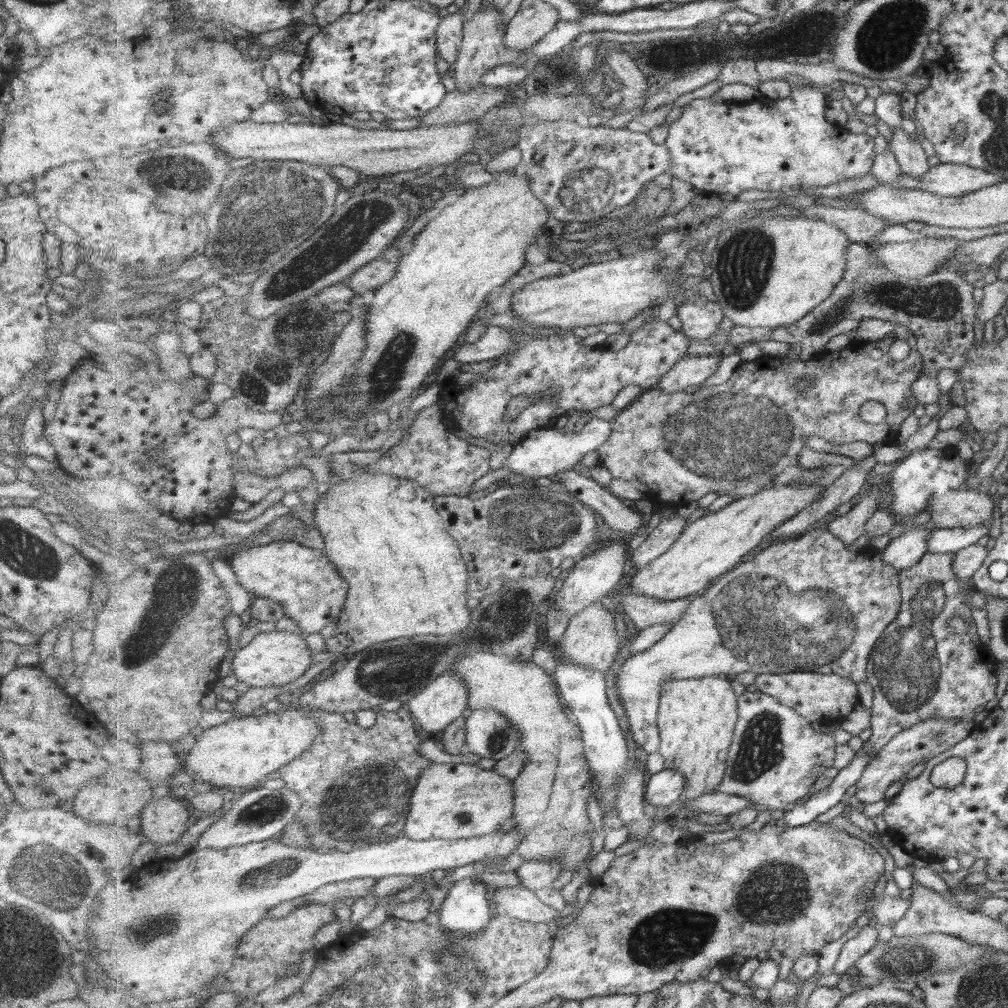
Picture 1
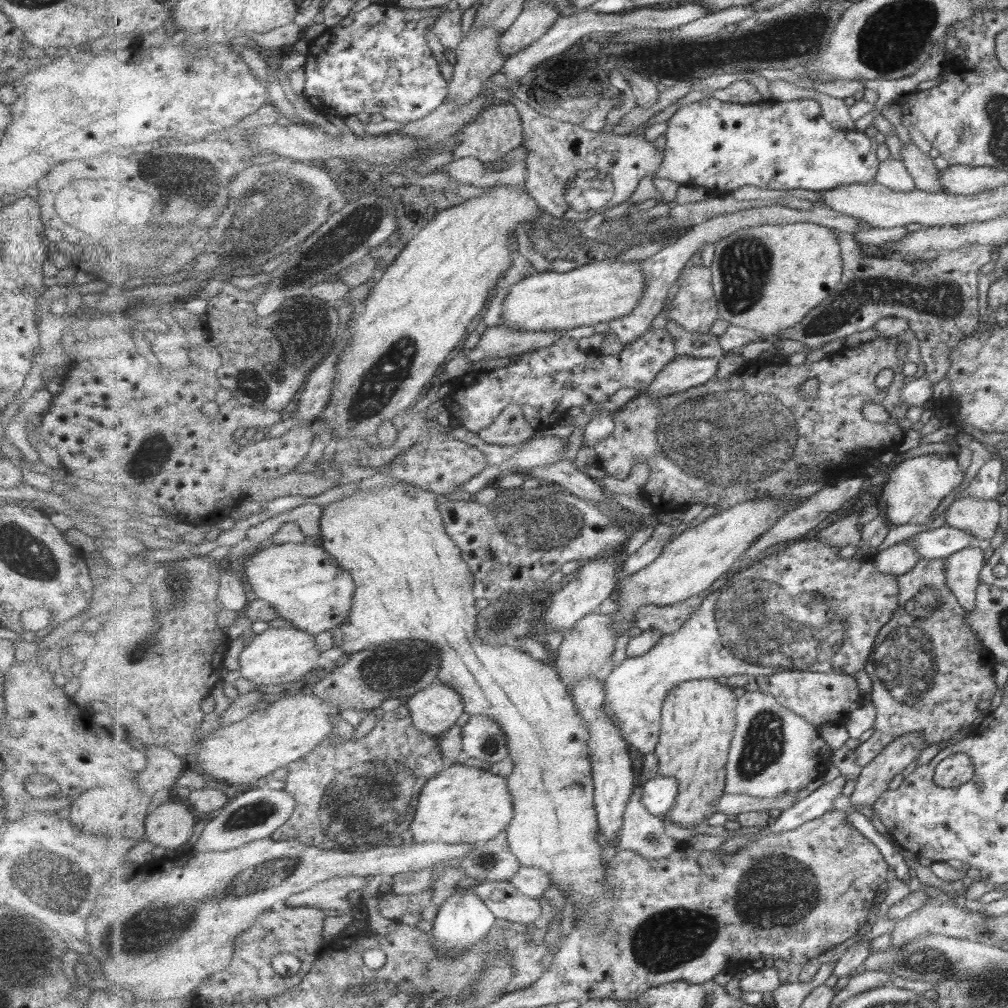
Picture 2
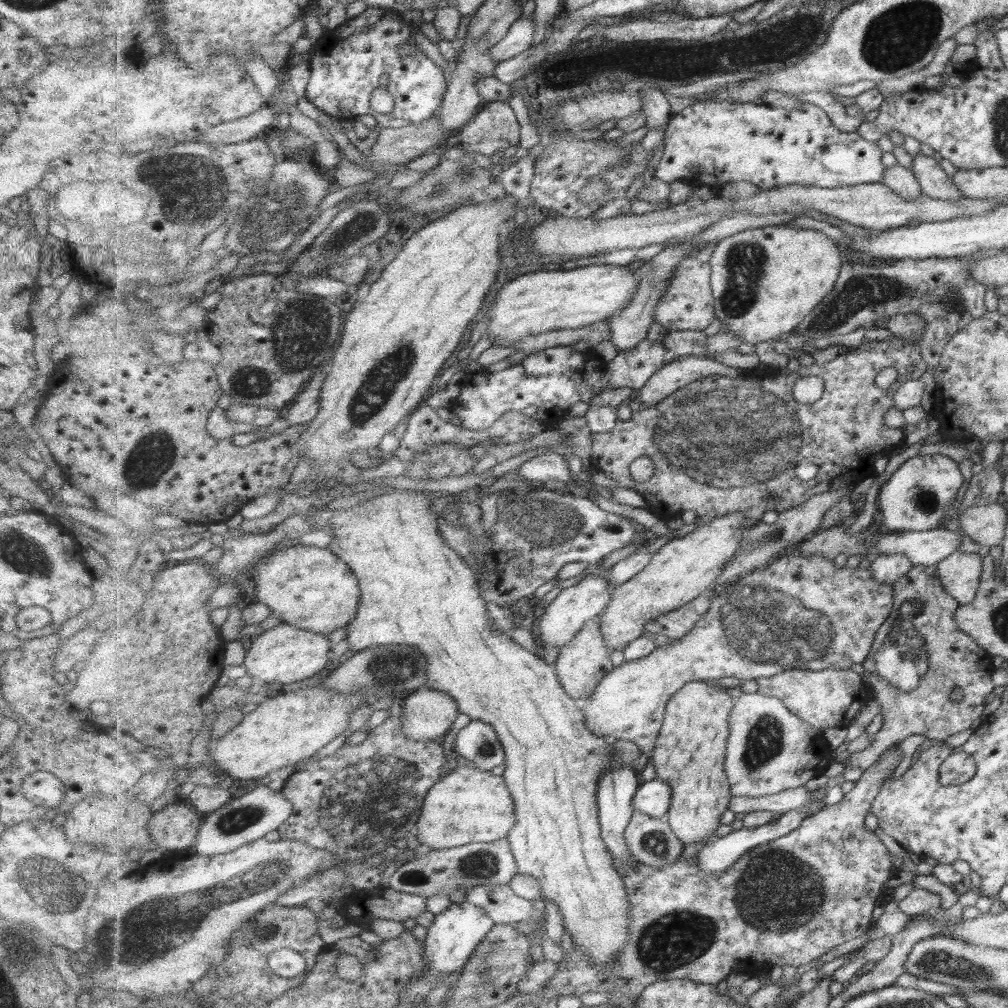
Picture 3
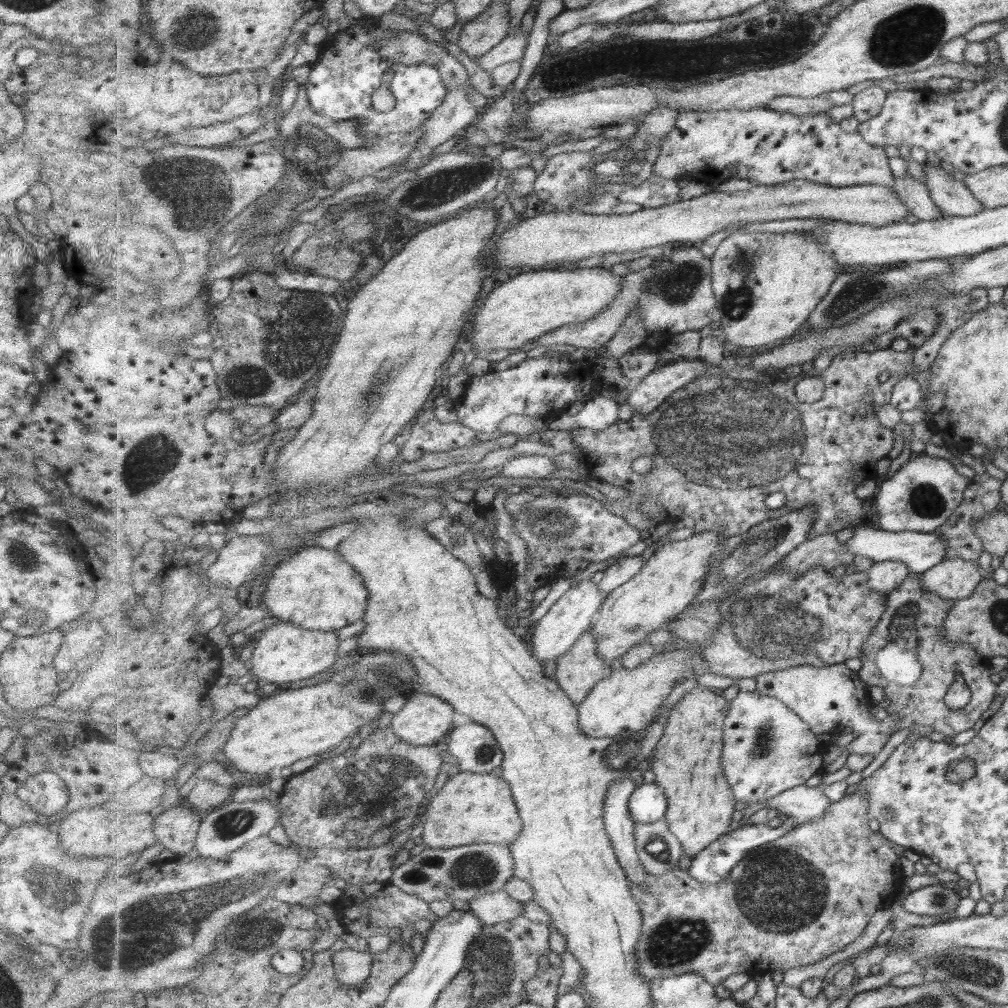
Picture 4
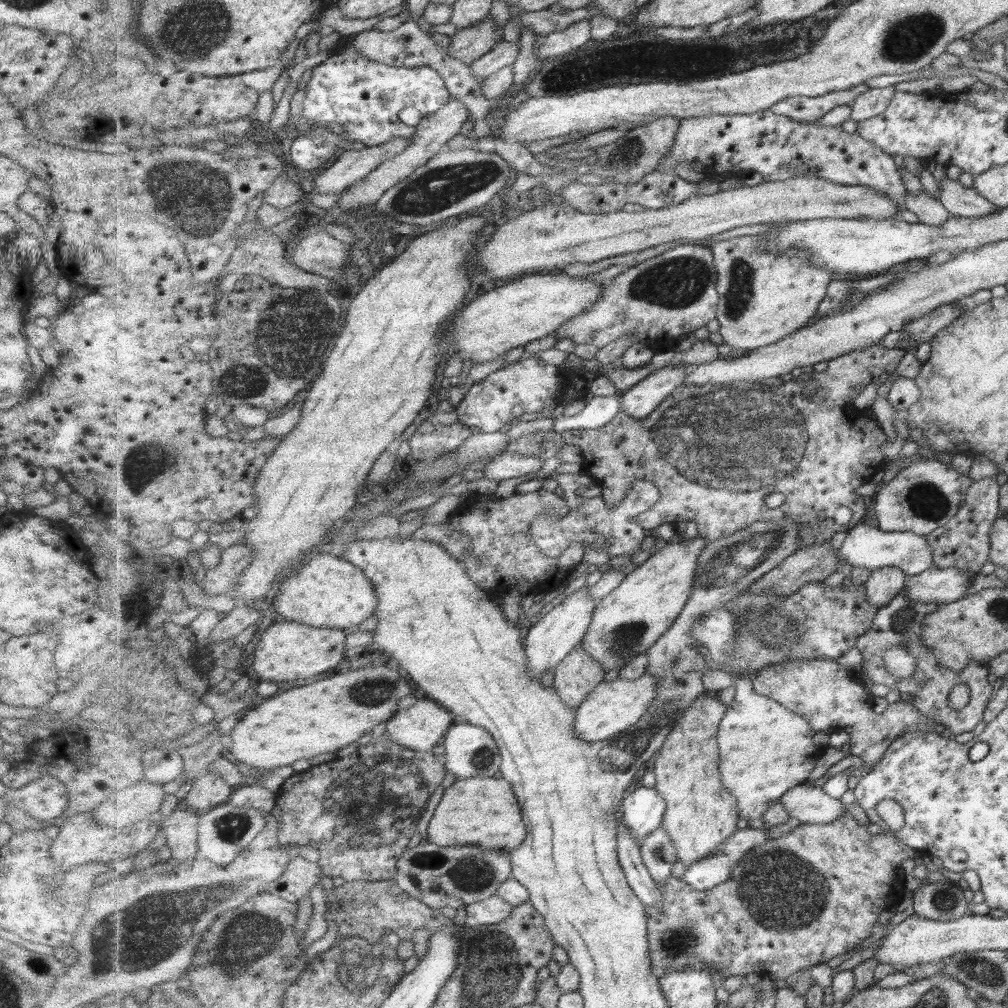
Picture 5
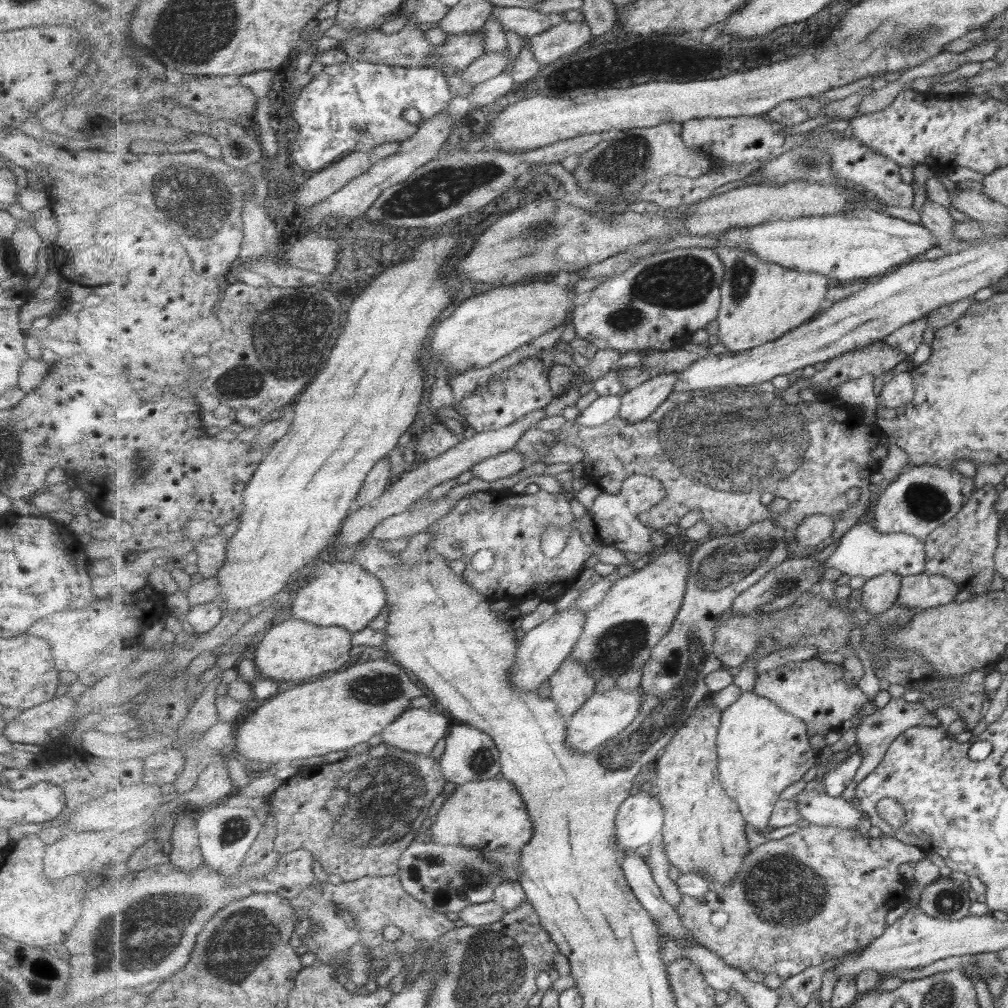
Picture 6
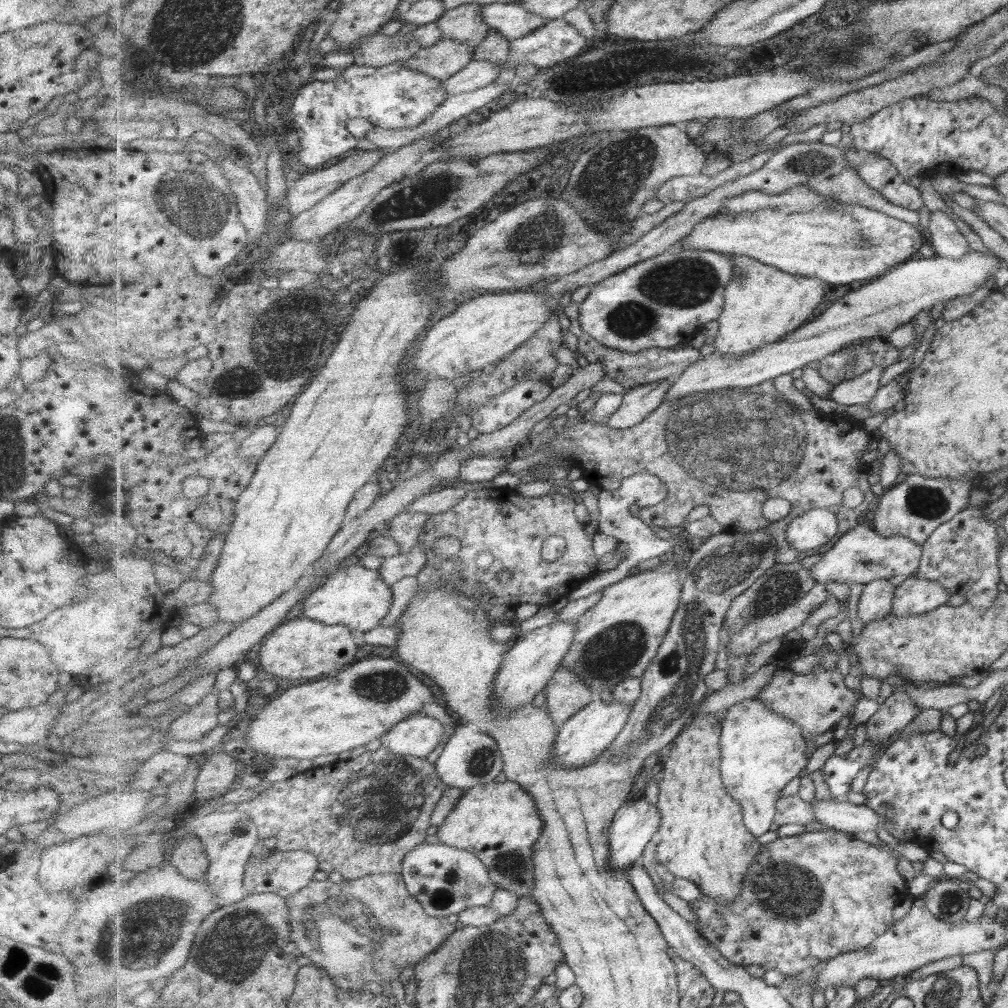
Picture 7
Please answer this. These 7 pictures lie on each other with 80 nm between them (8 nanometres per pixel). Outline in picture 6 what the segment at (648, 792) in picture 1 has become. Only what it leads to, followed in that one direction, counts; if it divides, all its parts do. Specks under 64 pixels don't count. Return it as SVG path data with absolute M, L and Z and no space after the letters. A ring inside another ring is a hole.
M639 791L627 798L616 819L616 839L623 856L629 851L643 851L661 835L664 814L656 793Z

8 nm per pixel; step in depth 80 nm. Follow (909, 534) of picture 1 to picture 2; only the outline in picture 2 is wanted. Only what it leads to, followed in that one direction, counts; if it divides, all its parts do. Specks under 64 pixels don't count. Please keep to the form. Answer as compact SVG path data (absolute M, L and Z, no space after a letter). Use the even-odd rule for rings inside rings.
M909 540L901 541L871 557L879 572L893 574L897 578L906 574L918 561L915 548Z

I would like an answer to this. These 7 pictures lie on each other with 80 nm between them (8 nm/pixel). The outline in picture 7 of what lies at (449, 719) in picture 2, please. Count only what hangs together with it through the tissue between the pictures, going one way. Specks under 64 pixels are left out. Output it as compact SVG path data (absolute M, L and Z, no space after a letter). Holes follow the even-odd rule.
M424 711L396 724L381 738L381 746L401 756L429 756L443 740L445 728L441 720L427 716Z

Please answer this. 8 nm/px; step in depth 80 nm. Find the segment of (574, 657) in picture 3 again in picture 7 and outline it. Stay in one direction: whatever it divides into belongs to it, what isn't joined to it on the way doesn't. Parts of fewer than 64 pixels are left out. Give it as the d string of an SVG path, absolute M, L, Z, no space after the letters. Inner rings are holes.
M560 667L546 686L548 711L560 727L595 699L592 688L567 667Z

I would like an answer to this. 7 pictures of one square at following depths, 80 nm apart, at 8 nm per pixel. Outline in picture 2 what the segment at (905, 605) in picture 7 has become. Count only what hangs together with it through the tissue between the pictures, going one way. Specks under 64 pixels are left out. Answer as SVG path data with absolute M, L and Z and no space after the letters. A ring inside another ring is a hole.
M966 547L943 560L946 584L957 601L967 611L975 608L974 596L978 586L983 554L979 548Z

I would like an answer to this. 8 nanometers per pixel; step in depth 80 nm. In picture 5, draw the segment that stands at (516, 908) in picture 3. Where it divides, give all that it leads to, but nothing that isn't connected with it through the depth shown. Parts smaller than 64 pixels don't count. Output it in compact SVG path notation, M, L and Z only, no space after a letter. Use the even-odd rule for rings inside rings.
M493 895L485 900L465 906L467 925L485 926L498 923L511 916L514 907L512 907L503 898Z

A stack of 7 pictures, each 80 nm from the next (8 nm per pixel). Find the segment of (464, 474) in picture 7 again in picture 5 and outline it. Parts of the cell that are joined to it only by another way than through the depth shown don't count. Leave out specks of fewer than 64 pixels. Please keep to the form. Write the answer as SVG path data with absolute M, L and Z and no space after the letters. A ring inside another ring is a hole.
M505 451L493 457L492 462L483 470L483 474L496 481L519 478L519 476L537 474L539 470L543 470L543 461L534 456Z

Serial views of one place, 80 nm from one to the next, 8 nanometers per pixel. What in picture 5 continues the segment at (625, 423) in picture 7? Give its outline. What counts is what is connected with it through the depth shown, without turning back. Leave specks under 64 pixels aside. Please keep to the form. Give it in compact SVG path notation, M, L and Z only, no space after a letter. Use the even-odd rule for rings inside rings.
M685 365L657 369L624 394L622 408L632 417L647 418L676 388L685 384L687 378Z

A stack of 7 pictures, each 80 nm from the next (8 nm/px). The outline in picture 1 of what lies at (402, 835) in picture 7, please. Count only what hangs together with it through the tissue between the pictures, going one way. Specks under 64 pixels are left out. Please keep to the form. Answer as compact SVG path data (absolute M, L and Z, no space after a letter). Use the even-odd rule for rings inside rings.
M402 705L396 711L386 712L385 710L376 710L376 722L372 727L368 729L358 726L356 723L352 724L347 722L343 718L342 714L337 712L329 712L326 709L311 710L310 716L315 719L318 718L318 722L322 726L320 735L315 739L312 747L297 759L292 760L289 764L280 768L280 774L282 780L285 782L285 786L291 790L299 793L299 796L303 799L303 807L299 811L298 815L294 817L293 821L303 821L307 825L308 831L314 847L319 850L339 850L339 851L352 851L357 846L363 848L370 844L385 843L387 840L395 840L401 830L406 827L407 817L410 815L411 810L411 798L413 798L413 788L417 786L418 780L420 779L421 773L424 771L426 766L433 764L434 762L423 758L419 755L417 748L419 744L423 744L427 740L427 734L419 729L415 723L414 716L410 713L410 710L406 705Z

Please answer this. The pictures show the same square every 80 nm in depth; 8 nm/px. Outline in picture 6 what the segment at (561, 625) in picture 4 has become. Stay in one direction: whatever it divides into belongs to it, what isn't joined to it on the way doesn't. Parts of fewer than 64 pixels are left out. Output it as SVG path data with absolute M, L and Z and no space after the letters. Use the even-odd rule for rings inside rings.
M571 605L566 609L556 611L550 619L525 633L518 644L517 663L510 676L518 689L536 691L545 680L550 680L563 662L574 652L586 623L586 613L579 607Z

